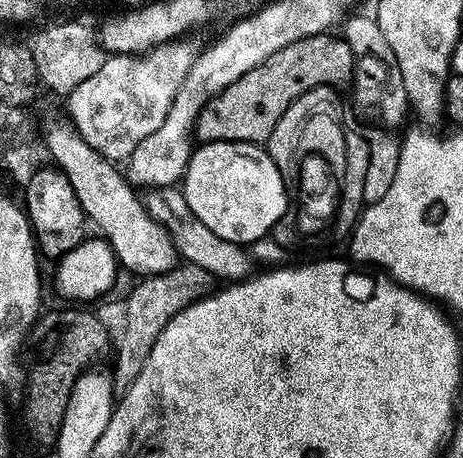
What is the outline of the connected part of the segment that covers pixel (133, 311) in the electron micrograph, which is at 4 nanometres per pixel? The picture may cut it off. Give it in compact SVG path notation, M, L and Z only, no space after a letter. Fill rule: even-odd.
M186 262L178 263L173 269L161 274L146 275L129 294L125 304L125 328L117 344L115 370L112 369L112 393L121 396L132 386L140 374L156 343L157 336L177 314L199 298L212 293L219 280L209 270Z

